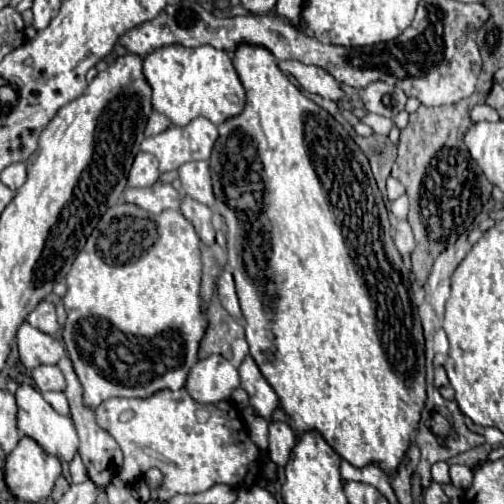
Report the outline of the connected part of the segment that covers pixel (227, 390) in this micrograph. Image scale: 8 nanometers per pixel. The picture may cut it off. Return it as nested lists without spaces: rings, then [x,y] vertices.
[[[209,356],[199,360],[185,382],[189,396],[201,404],[217,404],[229,400],[231,392],[239,388],[239,372],[223,356]]]

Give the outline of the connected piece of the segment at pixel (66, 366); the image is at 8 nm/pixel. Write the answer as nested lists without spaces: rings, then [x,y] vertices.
[[[63,356],[57,366],[61,368],[61,372],[63,372],[65,380],[67,380],[65,396],[67,396],[67,400],[69,400],[71,418],[73,418],[73,424],[75,424],[77,434],[79,434],[79,440],[81,440],[81,442],[79,442],[79,454],[81,454],[81,460],[83,460],[83,464],[85,464],[85,468],[87,468],[89,480],[91,480],[97,488],[107,490],[107,486],[111,484],[113,476],[119,472],[119,468],[121,468],[121,464],[123,464],[123,452],[121,452],[121,448],[117,446],[117,442],[111,438],[111,434],[105,434],[105,430],[101,430],[101,428],[97,426],[97,422],[95,422],[95,418],[93,418],[93,410],[89,410],[89,408],[83,406],[83,398],[81,398],[81,396],[83,396],[83,390],[81,390],[81,384],[79,384],[79,380],[77,380],[77,376],[75,376],[75,370],[73,370],[69,358]]]

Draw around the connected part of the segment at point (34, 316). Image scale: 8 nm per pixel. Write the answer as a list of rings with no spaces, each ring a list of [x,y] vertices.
[[[41,300],[37,304],[37,308],[27,316],[27,320],[31,326],[45,330],[45,334],[55,334],[61,328],[57,322],[57,316],[55,316],[55,304],[51,304],[47,300]]]

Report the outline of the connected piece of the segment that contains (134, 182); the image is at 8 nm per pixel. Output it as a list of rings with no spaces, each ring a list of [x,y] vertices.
[[[139,152],[131,172],[129,172],[129,186],[133,188],[141,188],[141,186],[153,186],[159,178],[159,168],[157,168],[157,158],[153,158],[153,154],[145,154]]]

